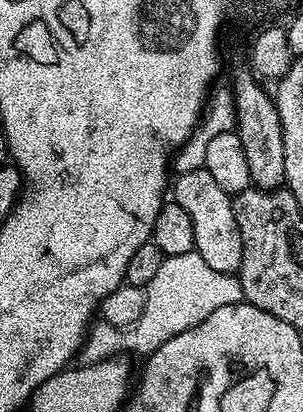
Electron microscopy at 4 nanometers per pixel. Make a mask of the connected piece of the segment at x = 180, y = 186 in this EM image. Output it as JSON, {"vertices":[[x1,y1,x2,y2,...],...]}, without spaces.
{"vertices":[[204,167,180,173,172,180,173,203,184,206,188,218,192,221,192,238,194,239,194,251,212,266,212,270,237,273,244,246,240,238,240,226,236,226,236,214,234,213,234,201,227,192,220,190,220,185,212,179,212,174]]}

